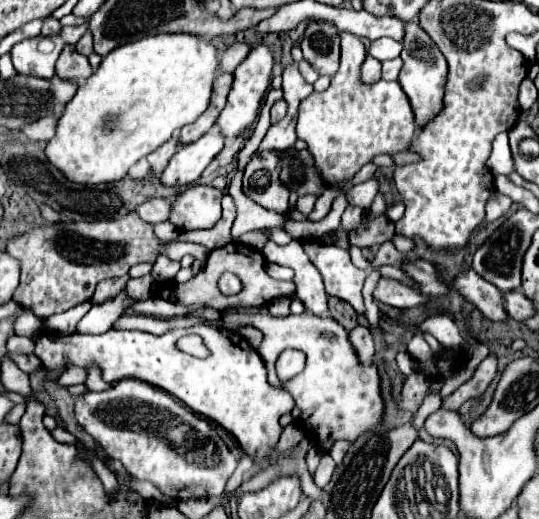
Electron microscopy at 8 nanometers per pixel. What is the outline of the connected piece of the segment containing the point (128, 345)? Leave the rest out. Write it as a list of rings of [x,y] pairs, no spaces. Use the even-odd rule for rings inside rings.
[[[195,325],[189,329],[173,329],[165,335],[109,329],[101,335],[73,333],[55,339],[45,333],[37,341],[35,355],[43,361],[45,369],[97,365],[103,381],[107,383],[127,377],[151,383],[183,401],[191,407],[191,411],[225,427],[239,441],[241,449],[261,467],[275,465],[275,457],[269,457],[269,453],[275,449],[283,431],[279,417],[295,407],[293,397],[283,387],[269,385],[265,363],[249,341],[225,327]],[[191,333],[201,335],[205,347],[209,349],[209,357],[197,359],[177,349],[177,339]]]

